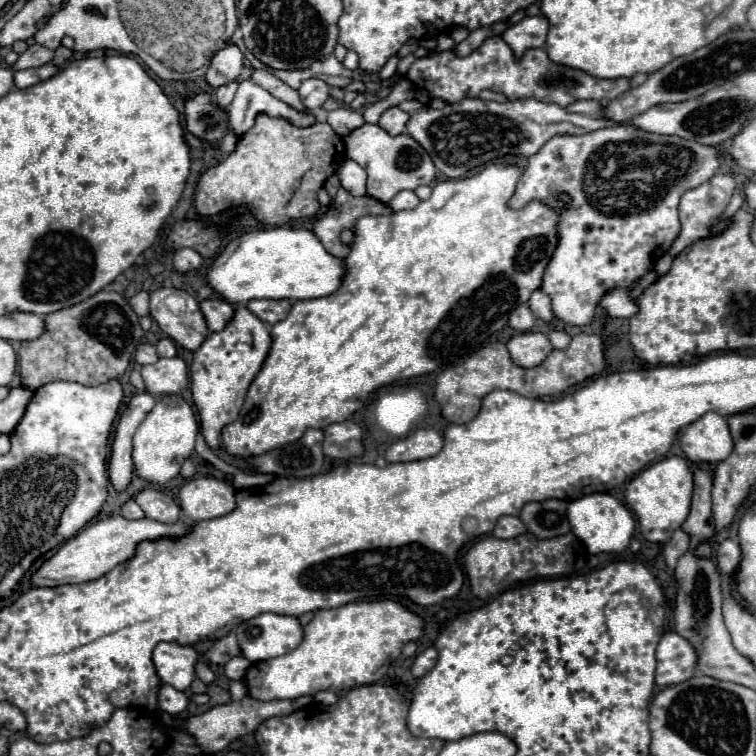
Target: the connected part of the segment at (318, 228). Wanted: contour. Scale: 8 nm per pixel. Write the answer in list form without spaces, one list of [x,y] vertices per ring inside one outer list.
[[[344,188],[338,190],[334,204],[328,208],[328,212],[314,224],[314,234],[318,236],[318,240],[322,242],[322,246],[326,248],[328,254],[336,256],[336,258],[344,258],[348,256],[348,246],[344,246],[340,242],[340,232],[344,228],[350,228],[360,216],[366,214],[392,214],[390,208],[386,208],[382,202],[370,198],[370,196],[350,196]]]

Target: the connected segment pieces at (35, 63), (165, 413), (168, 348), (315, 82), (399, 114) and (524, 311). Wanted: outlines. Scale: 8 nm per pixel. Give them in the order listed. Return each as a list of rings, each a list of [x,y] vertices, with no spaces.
[[[32,44],[24,54],[20,54],[20,58],[16,60],[16,64],[12,66],[12,70],[26,70],[26,68],[38,68],[44,66],[48,62],[52,62],[54,52],[40,46],[40,44]]]
[[[180,394],[162,396],[134,434],[132,460],[136,474],[142,480],[160,486],[174,480],[180,474],[184,460],[190,458],[194,452],[196,434],[198,434],[198,420],[192,406]]]
[[[162,338],[162,340],[156,344],[156,350],[158,350],[158,354],[164,356],[164,358],[176,356],[176,346],[174,346],[174,342],[172,342],[170,338]]]
[[[310,78],[310,80],[304,80],[302,82],[302,86],[298,88],[298,94],[300,94],[302,104],[308,110],[316,110],[316,108],[320,108],[328,100],[330,88],[320,78]]]
[[[392,106],[392,108],[388,108],[388,110],[380,116],[378,126],[384,128],[388,134],[398,136],[398,134],[402,134],[402,132],[406,130],[408,118],[410,118],[408,112],[402,112],[398,106]]]
[[[520,304],[512,314],[510,314],[510,328],[518,332],[528,332],[534,326],[534,314],[526,304]]]

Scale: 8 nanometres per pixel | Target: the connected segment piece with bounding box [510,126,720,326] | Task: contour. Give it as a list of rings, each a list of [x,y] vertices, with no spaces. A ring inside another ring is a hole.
[[[616,126],[582,136],[554,136],[538,150],[538,154],[528,158],[528,166],[516,186],[516,194],[512,196],[510,206],[522,208],[530,200],[540,200],[560,212],[560,242],[540,286],[540,290],[550,296],[556,318],[564,320],[566,324],[586,326],[592,322],[598,302],[608,290],[616,286],[630,286],[638,282],[648,270],[652,270],[656,260],[666,254],[680,232],[680,198],[688,190],[708,182],[718,172],[720,162],[716,154],[718,152],[714,146],[704,146],[694,140],[650,134],[634,126]],[[560,192],[572,196],[572,204],[566,210],[558,200]]]

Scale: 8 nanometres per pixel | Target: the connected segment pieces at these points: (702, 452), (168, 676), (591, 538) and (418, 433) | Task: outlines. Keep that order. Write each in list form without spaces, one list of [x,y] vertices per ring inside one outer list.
[[[704,414],[680,434],[680,448],[694,464],[718,464],[730,456],[734,444],[724,416]]]
[[[162,642],[152,652],[152,662],[158,678],[176,690],[188,690],[194,680],[196,650],[176,642]]]
[[[606,492],[588,494],[578,500],[572,500],[568,504],[568,520],[570,520],[572,532],[586,544],[586,550],[590,554],[600,554],[600,552],[620,554],[620,552],[624,552],[630,546],[630,540],[632,540],[632,534],[636,528],[632,512]]]
[[[418,428],[410,436],[394,442],[388,452],[388,462],[414,462],[436,456],[442,450],[442,436],[432,428]]]

